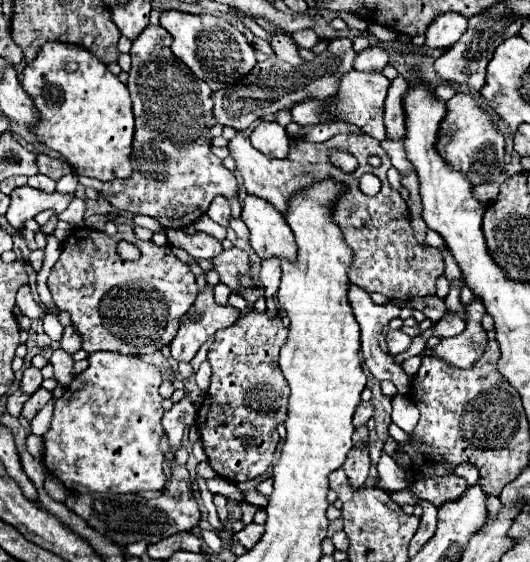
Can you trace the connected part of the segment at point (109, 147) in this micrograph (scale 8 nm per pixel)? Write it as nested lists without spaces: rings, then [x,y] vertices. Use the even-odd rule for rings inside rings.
[[[62,42],[44,44],[34,62],[30,62],[24,68],[22,86],[24,92],[34,100],[40,114],[38,124],[32,128],[32,134],[40,144],[62,154],[78,176],[90,176],[102,182],[114,178],[130,178],[132,172],[130,156],[132,156],[132,136],[134,136],[130,94],[128,88],[118,80],[118,76],[114,76],[90,50]]]

